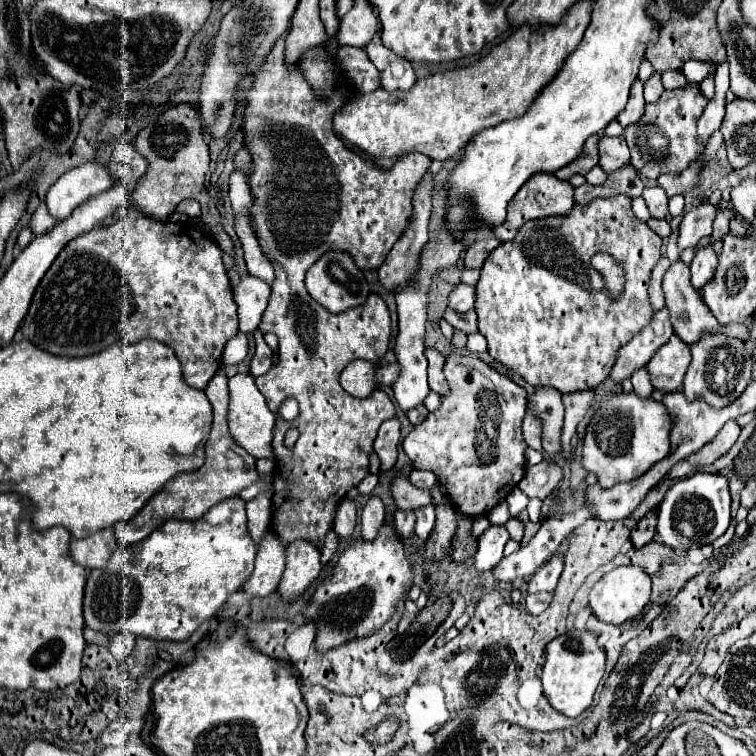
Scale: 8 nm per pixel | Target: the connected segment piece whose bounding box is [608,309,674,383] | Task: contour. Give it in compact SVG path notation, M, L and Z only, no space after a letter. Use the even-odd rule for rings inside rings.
M660 309L654 313L654 319L638 333L624 349L620 349L618 359L608 375L612 383L622 383L628 379L634 371L646 367L646 363L652 359L652 355L672 337L672 325L668 321L668 309Z

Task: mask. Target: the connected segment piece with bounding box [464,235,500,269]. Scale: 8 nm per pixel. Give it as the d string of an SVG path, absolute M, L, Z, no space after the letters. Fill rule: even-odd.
M492 235L474 241L474 243L468 247L468 251L466 251L464 267L466 267L466 269L482 269L486 257L488 257L498 245L500 245L500 241L496 241L496 237L492 237Z

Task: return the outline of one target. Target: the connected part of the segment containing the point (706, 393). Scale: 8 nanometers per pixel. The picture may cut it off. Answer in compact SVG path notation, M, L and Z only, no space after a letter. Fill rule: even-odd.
M726 335L720 337L706 337L704 341L698 341L692 349L692 363L688 367L688 373L684 377L684 389L688 401L704 399L712 409L724 409L732 401L736 401L748 381L752 379L752 367L750 365L750 353L744 349L744 343L740 339L732 339Z

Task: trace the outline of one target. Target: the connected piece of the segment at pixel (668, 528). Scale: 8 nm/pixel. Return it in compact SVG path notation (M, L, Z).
M694 473L686 479L680 479L664 497L658 507L658 539L672 549L698 549L704 545L712 545L718 537L722 537L730 525L730 489L728 479L724 475L710 473Z

